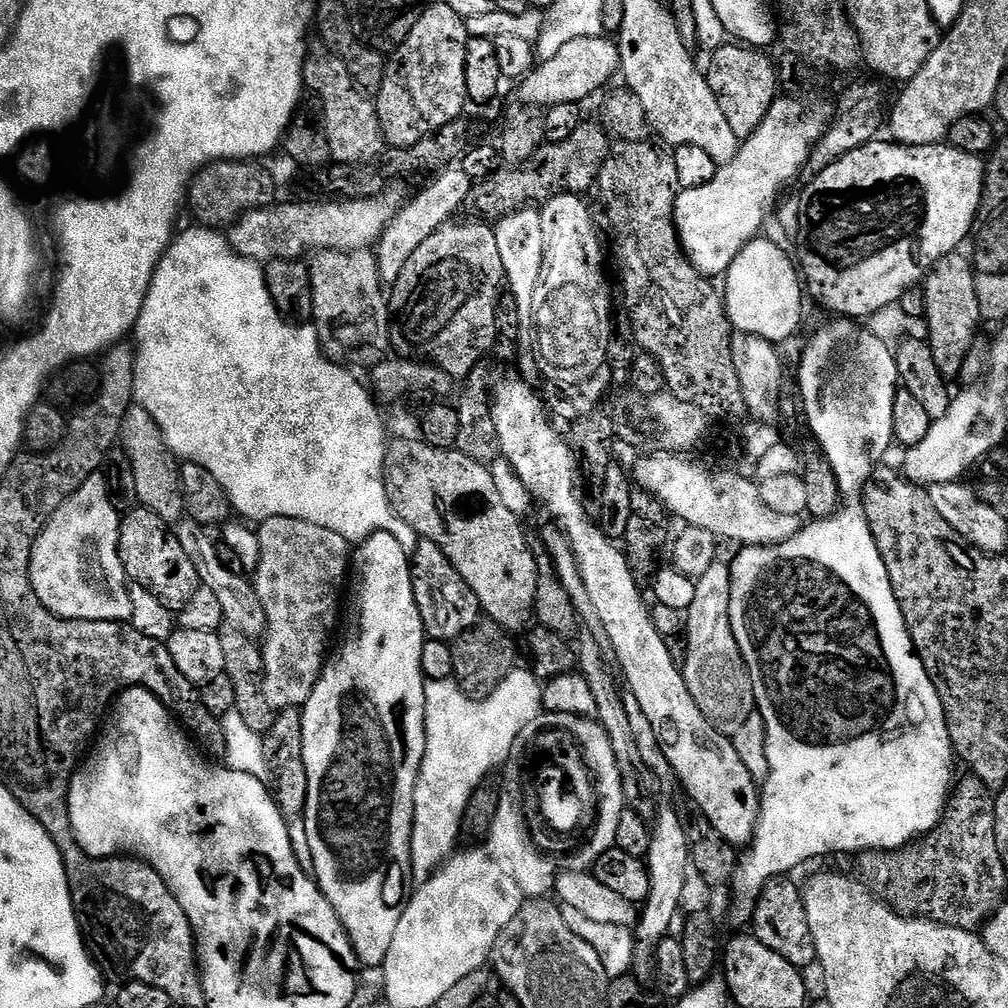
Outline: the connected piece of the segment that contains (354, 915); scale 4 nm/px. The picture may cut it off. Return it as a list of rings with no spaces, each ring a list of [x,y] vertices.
[[[395,531],[374,532],[359,545],[354,552],[354,572],[360,575],[360,617],[357,618],[357,628],[348,628],[344,632],[344,641],[336,653],[325,659],[324,667],[312,686],[312,692],[302,705],[304,713],[300,716],[300,732],[298,728],[299,759],[302,761],[302,771],[306,780],[306,798],[304,799],[304,815],[302,828],[314,828],[324,848],[330,852],[336,878],[324,878],[319,884],[320,892],[330,902],[330,906],[338,914],[344,931],[352,941],[352,949],[356,951],[357,961],[362,965],[374,964],[380,966],[384,955],[388,952],[390,942],[394,938],[396,923],[400,917],[400,908],[406,900],[404,892],[404,874],[406,878],[406,857],[409,855],[409,837],[412,835],[412,788],[415,786],[419,773],[419,764],[424,757],[424,685],[425,677],[420,670],[420,655],[424,649],[426,633],[424,631],[425,617],[422,615],[418,597],[412,592],[412,574],[410,571],[410,556],[400,545]]]

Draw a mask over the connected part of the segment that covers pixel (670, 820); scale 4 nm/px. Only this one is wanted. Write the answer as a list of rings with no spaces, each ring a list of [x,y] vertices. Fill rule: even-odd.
[[[662,803],[657,807],[655,818],[652,822],[652,827],[650,830],[650,844],[649,850],[646,857],[647,863],[651,865],[649,869],[649,879],[650,879],[650,891],[646,897],[642,908],[644,908],[641,916],[640,922],[638,924],[638,930],[634,932],[635,940],[632,943],[632,956],[631,962],[629,964],[629,969],[633,979],[642,986],[644,984],[653,983],[655,981],[656,966],[655,966],[655,955],[656,950],[659,947],[659,943],[664,937],[669,935],[669,930],[676,914],[679,915],[680,912],[680,902],[682,896],[682,887],[684,886],[685,877],[690,868],[689,861],[689,847],[686,843],[685,834],[682,828],[682,822],[680,820],[679,811],[676,808],[672,808],[668,804],[662,805]]]

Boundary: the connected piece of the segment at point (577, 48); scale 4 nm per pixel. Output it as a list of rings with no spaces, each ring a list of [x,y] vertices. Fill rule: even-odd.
[[[603,35],[584,36],[567,42],[549,60],[537,63],[528,72],[524,84],[523,98],[529,105],[551,106],[577,104],[588,95],[603,93],[612,79],[621,71],[620,50],[617,41]]]

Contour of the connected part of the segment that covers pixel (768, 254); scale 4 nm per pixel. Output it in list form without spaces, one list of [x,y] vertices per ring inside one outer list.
[[[762,239],[749,240],[728,278],[731,279],[723,281],[724,308],[728,312],[728,321],[737,333],[757,336],[780,346],[783,340],[790,339],[800,328],[806,292],[793,257],[791,260],[774,241]]]

